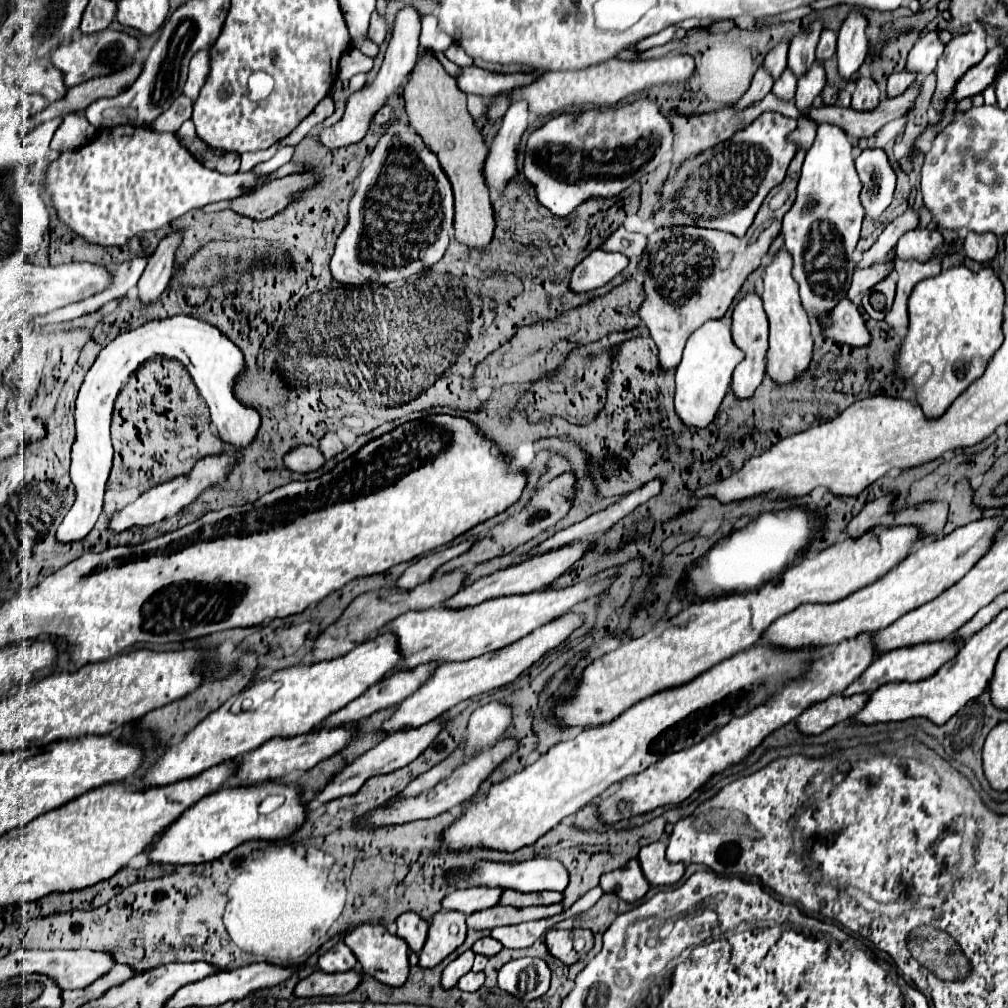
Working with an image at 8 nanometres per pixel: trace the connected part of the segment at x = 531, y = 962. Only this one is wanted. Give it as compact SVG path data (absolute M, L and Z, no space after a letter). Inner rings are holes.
M517 958L499 970L497 986L521 1000L535 1000L549 990L551 970L541 958Z

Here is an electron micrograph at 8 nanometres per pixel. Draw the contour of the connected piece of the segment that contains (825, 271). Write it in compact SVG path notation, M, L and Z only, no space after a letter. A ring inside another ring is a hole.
M829 122L819 124L817 138L805 156L797 200L783 218L785 246L793 254L793 278L799 284L801 302L815 324L849 290L853 276L853 250L859 240L863 206L859 202L861 182L855 170L853 144L845 130ZM817 230L817 232L813 232Z

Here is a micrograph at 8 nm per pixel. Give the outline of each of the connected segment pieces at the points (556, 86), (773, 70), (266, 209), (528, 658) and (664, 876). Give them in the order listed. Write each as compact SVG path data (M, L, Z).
M669 54L663 58L649 58L649 60L619 60L613 58L609 62L589 66L585 70L577 72L545 72L531 84L517 86L509 92L501 92L491 98L487 106L487 116L491 122L499 120L505 116L509 102L525 100L529 104L529 112L533 116L547 116L557 110L563 110L567 106L583 106L583 104L593 104L593 106L613 106L619 100L633 96L635 92L649 90L653 86L665 86L669 82L685 82L691 78L695 72L695 58L691 54Z
M781 42L763 60L763 68L771 74L773 80L779 80L779 76L785 70L785 54L787 54L787 48L789 48L787 42Z
M313 172L289 174L285 178L269 182L267 186L259 188L257 192L253 192L249 196L239 196L235 200L229 200L227 204L229 204L229 208L233 208L239 214L263 220L263 218L269 218L269 216L277 214L279 210L283 210L293 192L315 184L317 180L319 180L319 176L315 176Z
M569 612L563 616L563 620L559 620L559 622L553 620L545 626L533 630L533 634L529 634L529 636L525 636L525 638L521 638L521 640L505 646L505 648L481 654L481 656L465 660L465 662L443 662L435 670L435 674L415 694L411 694L409 698L405 698L397 706L395 714L391 716L389 722L383 724L383 728L387 732L395 732L395 730L401 730L407 726L421 726L423 722L429 722L429 720L441 716L443 712L447 712L449 708L453 708L461 700L467 700L471 696L477 696L477 694L483 694L483 692L511 684L523 670L527 670L543 654L547 654L549 650L553 650L561 642L565 642L573 630L581 628L581 624L583 624L583 616Z
M655 842L639 852L641 870L651 886L671 886L677 884L685 872L683 864L671 864L665 860L665 844Z

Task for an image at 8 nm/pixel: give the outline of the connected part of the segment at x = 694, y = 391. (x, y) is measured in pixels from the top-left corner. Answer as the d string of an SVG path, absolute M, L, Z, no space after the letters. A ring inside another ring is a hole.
M713 318L697 328L685 346L683 360L677 366L677 392L675 392L675 410L687 426L705 428L717 414L717 408L727 394L733 368L741 362L743 352L737 348L731 336L731 324L725 318Z

